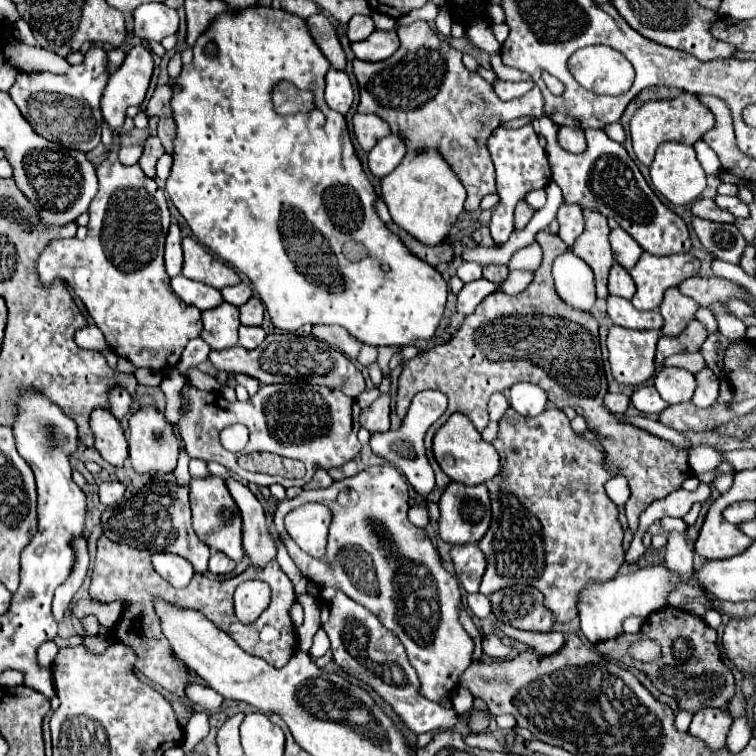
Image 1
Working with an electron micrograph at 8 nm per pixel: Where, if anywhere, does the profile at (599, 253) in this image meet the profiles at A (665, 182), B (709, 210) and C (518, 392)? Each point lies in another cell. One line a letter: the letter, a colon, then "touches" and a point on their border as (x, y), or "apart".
A: apart
B: apart
C: apart

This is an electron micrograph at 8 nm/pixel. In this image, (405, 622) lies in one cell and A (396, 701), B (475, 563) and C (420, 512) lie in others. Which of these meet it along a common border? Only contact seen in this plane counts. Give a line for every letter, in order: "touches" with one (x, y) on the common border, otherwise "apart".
A: touches (397, 638)
B: touches (458, 581)
C: touches (411, 521)

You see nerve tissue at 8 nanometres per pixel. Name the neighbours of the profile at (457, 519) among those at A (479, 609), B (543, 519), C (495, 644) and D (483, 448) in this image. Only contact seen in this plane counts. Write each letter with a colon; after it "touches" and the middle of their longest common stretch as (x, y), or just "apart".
A: apart
B: touches (490, 512)
C: apart
D: touches (467, 484)

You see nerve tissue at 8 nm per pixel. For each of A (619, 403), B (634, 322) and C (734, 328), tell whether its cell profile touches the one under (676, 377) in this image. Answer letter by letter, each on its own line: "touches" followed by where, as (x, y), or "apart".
A: apart
B: apart
C: apart

